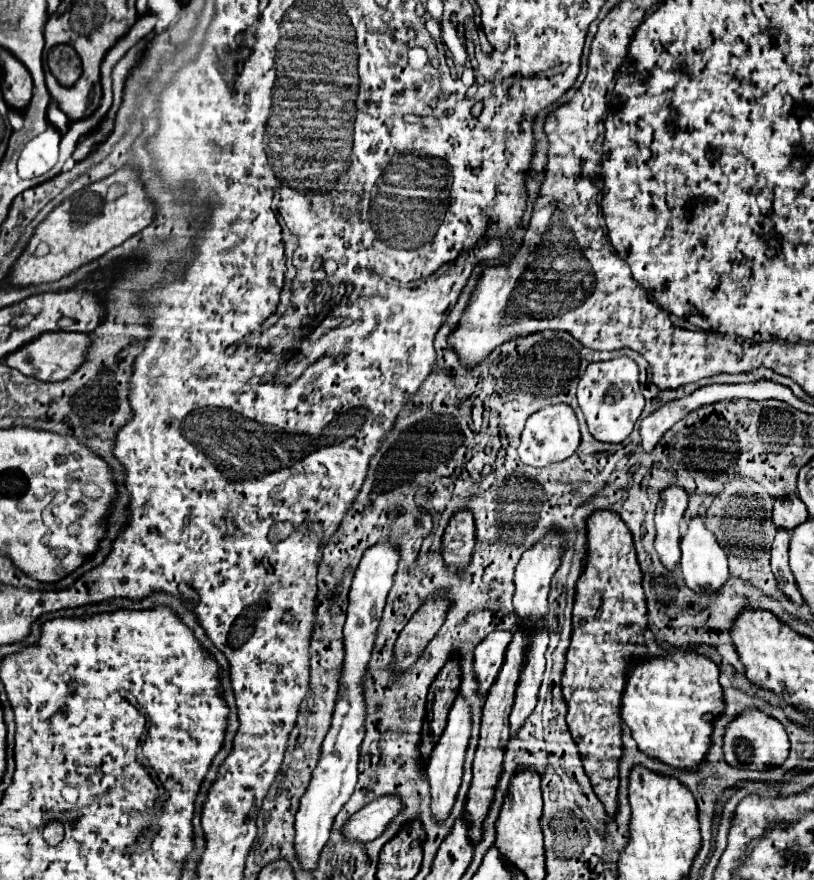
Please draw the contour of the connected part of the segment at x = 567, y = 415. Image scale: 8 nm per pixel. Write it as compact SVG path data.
M550 404L534 412L522 432L520 446L518 446L518 458L528 464L528 466L548 466L552 462L566 460L576 452L580 444L580 428L578 428L578 418L576 412L568 404Z

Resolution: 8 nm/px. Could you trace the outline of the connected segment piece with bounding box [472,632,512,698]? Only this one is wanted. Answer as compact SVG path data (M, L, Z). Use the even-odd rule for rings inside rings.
M492 632L474 650L474 674L478 680L478 694L486 698L488 688L494 684L496 674L504 662L504 648L510 644L512 632Z

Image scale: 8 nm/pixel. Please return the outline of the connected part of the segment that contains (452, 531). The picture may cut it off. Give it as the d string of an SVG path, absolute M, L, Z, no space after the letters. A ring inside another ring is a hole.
M462 508L452 514L448 528L442 536L442 556L446 566L454 566L458 572L468 568L468 560L472 560L472 552L476 546L476 524L472 514Z

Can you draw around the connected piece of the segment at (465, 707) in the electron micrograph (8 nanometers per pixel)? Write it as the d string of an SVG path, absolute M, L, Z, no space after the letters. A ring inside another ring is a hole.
M456 698L456 702L450 708L448 714L448 726L442 734L442 738L438 740L436 748L432 750L432 756L428 760L426 766L426 774L428 774L428 782L432 788L432 814L436 820L444 820L448 818L452 804L456 800L456 792L460 788L462 782L462 766L464 766L464 752L468 746L468 738L470 738L470 704L464 698Z

